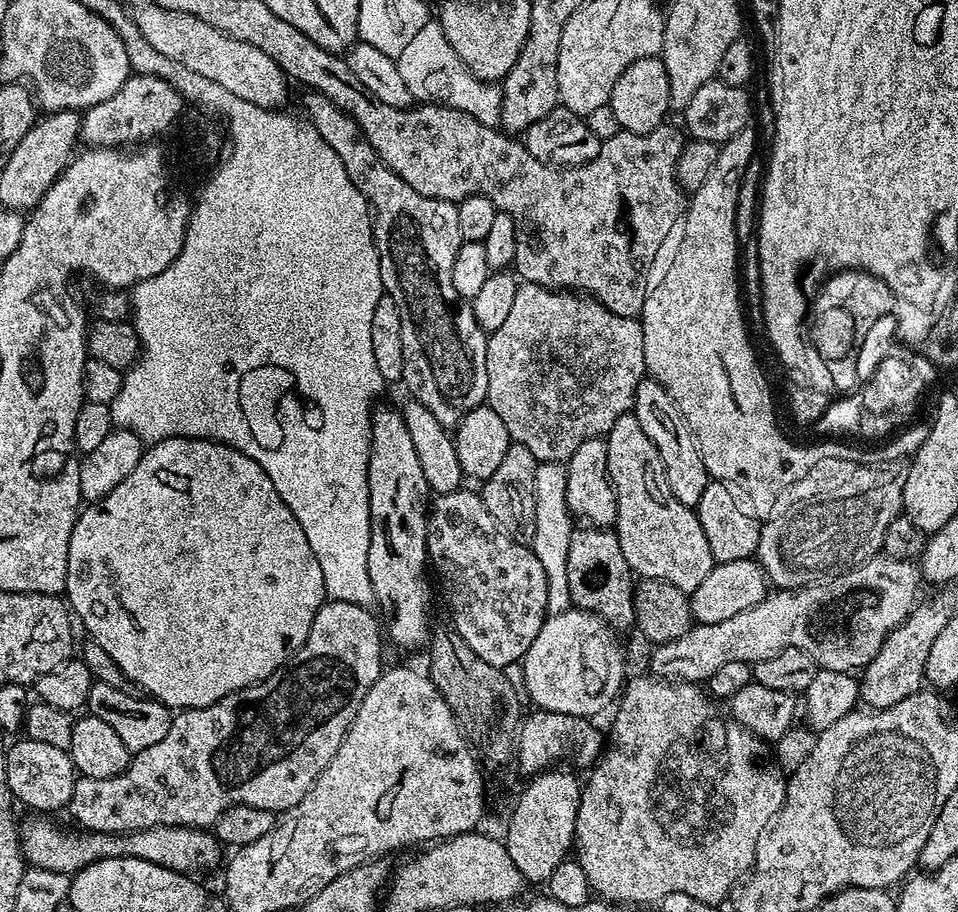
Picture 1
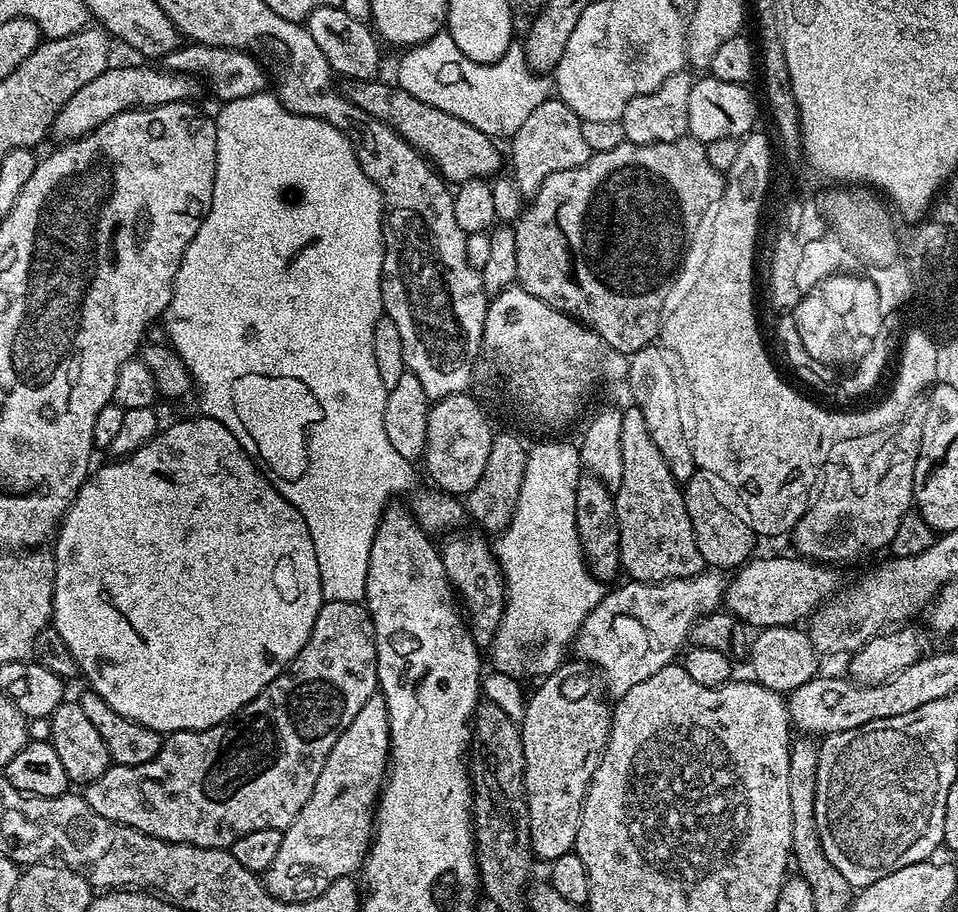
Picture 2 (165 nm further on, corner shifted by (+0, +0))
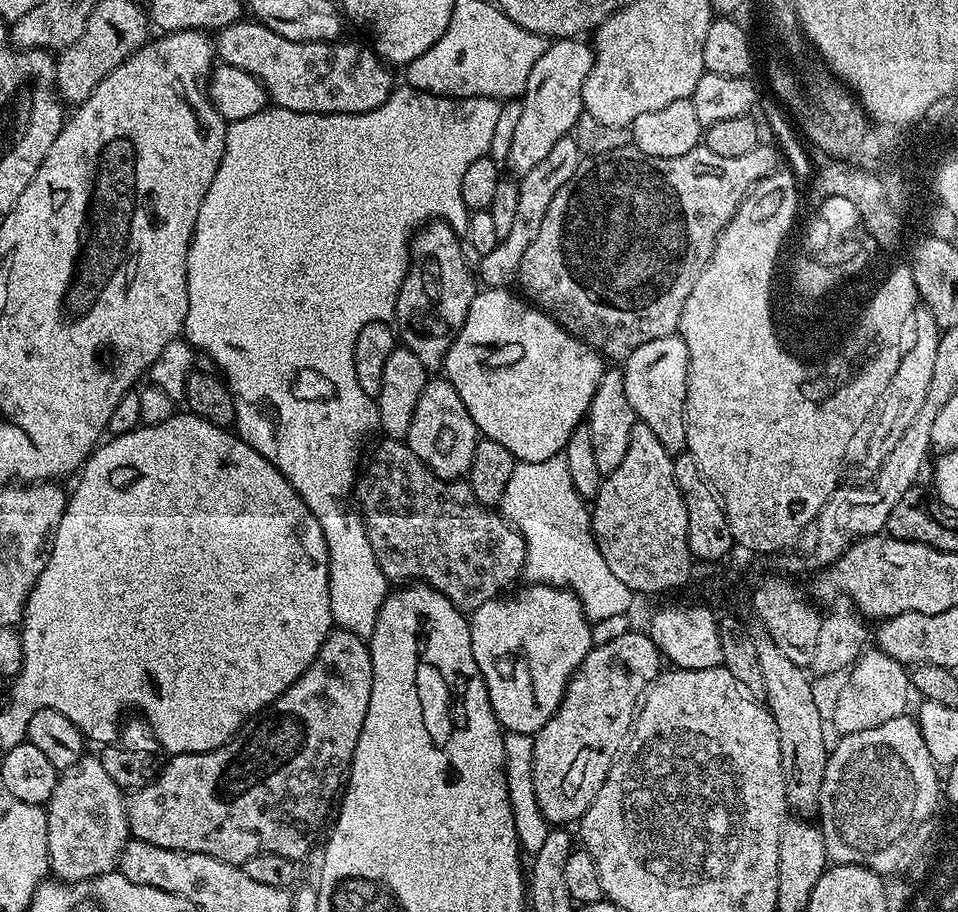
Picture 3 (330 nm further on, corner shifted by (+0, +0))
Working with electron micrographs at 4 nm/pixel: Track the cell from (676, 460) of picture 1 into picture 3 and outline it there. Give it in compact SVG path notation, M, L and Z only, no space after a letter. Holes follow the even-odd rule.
M678 334L667 336L666 338L654 338L654 342L646 342L643 346L638 346L638 350L634 350L623 361L622 371L624 381L626 382L626 398L630 398L630 406L634 410L637 421L646 426L650 426L650 430L654 430L654 434L658 437L658 442L662 442L662 446L666 446L666 450L673 454L679 454L688 447L686 442L686 418L684 417L684 403L686 402L686 390L688 389L688 351L686 350L686 342Z

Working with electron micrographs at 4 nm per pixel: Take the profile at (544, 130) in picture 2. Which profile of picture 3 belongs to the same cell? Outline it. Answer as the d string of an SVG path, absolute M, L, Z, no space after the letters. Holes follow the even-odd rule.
M575 135L563 136L555 146L550 149L550 154L534 166L526 175L519 177L520 189L518 190L518 210L514 210L514 223L510 234L500 240L500 245L490 254L479 257L478 280L484 288L508 288L517 283L522 266L522 258L526 255L527 248L536 243L538 230L542 230L542 218L546 218L546 210L550 210L550 202L562 186L574 178L578 166L582 162L582 153Z

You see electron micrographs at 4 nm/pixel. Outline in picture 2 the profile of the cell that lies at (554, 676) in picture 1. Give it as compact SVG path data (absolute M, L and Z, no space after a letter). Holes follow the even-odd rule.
M705 570L699 576L681 580L662 580L655 584L632 580L627 583L621 588L614 589L613 592L612 589L605 591L602 602L598 602L598 606L594 606L586 622L582 622L574 641L574 652L581 656L577 657L598 669L606 685L607 695L612 698L626 694L630 686L638 686L638 682L650 678L650 674L658 674L658 670L673 663L681 655L682 649L689 643L692 627L696 625L698 617L705 616L708 612L715 612L721 607L726 576L720 570Z

